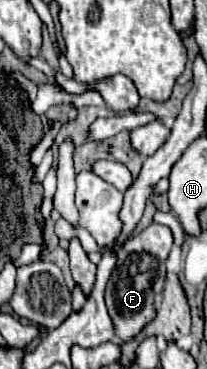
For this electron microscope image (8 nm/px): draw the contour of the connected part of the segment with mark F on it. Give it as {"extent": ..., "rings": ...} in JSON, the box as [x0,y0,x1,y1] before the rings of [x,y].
{"extent":[55,219,173,341],"rings":[[[65,219],[55,221],[55,233],[59,239],[69,239],[69,237],[73,237],[73,233],[77,233],[77,237],[81,239],[83,249],[87,253],[91,253],[91,251],[103,253],[107,249],[115,251],[117,263],[113,269],[113,277],[109,279],[107,289],[105,289],[105,305],[107,305],[107,311],[111,315],[115,335],[119,337],[119,341],[135,339],[141,333],[141,329],[155,319],[157,305],[161,303],[161,293],[165,287],[165,275],[167,275],[165,261],[169,257],[171,245],[173,245],[171,229],[165,225],[159,225],[159,223],[151,223],[147,229],[141,231],[141,235],[127,239],[121,247],[117,247],[117,245],[97,247],[95,239],[89,235],[87,229],[81,229],[81,227],[73,229],[73,225],[69,225]]]}

